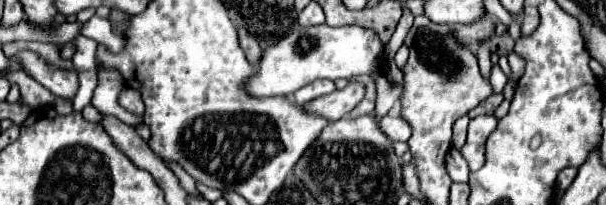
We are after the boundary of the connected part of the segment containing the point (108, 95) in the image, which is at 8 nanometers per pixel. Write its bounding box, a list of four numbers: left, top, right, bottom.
[92,69,142,125]

